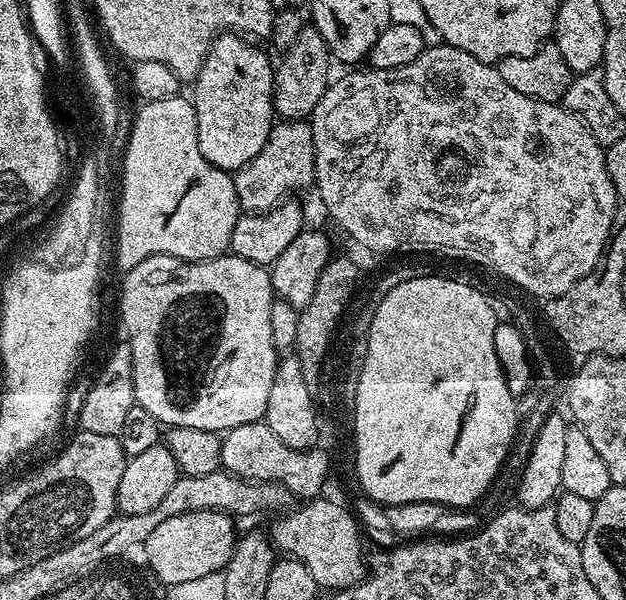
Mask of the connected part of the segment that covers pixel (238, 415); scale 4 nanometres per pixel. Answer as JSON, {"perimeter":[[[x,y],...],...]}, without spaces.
{"perimeter":[[[232,252],[221,254],[217,258],[206,258],[204,262],[186,262],[168,254],[154,254],[141,260],[141,264],[126,271],[122,277],[123,295],[119,298],[119,314],[127,329],[125,345],[131,351],[131,383],[135,389],[135,405],[149,412],[149,416],[153,416],[156,422],[167,428],[180,426],[226,432],[241,424],[260,421],[267,413],[269,388],[273,388],[277,365],[277,351],[270,336],[270,306],[273,301],[270,269],[266,265],[239,258]]]}

